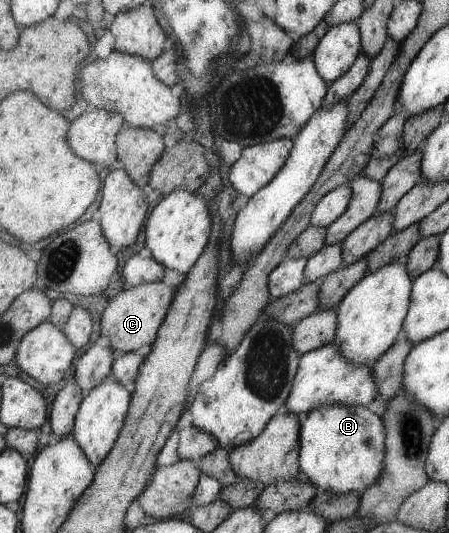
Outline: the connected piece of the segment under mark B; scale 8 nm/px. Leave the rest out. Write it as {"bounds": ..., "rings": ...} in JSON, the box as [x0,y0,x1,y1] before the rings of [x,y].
{"bounds":[300,404,387,497],"rings":[[[324,404],[307,413],[301,427],[300,467],[320,490],[336,495],[357,493],[362,497],[383,476],[387,456],[387,426],[382,417],[364,406]]]}

